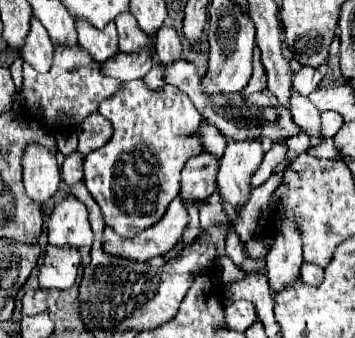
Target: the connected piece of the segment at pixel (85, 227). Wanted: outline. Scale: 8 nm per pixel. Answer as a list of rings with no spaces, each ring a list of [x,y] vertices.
[[[68,197],[54,209],[48,221],[48,241],[56,247],[92,247],[94,235],[88,223],[86,207],[80,201]]]

